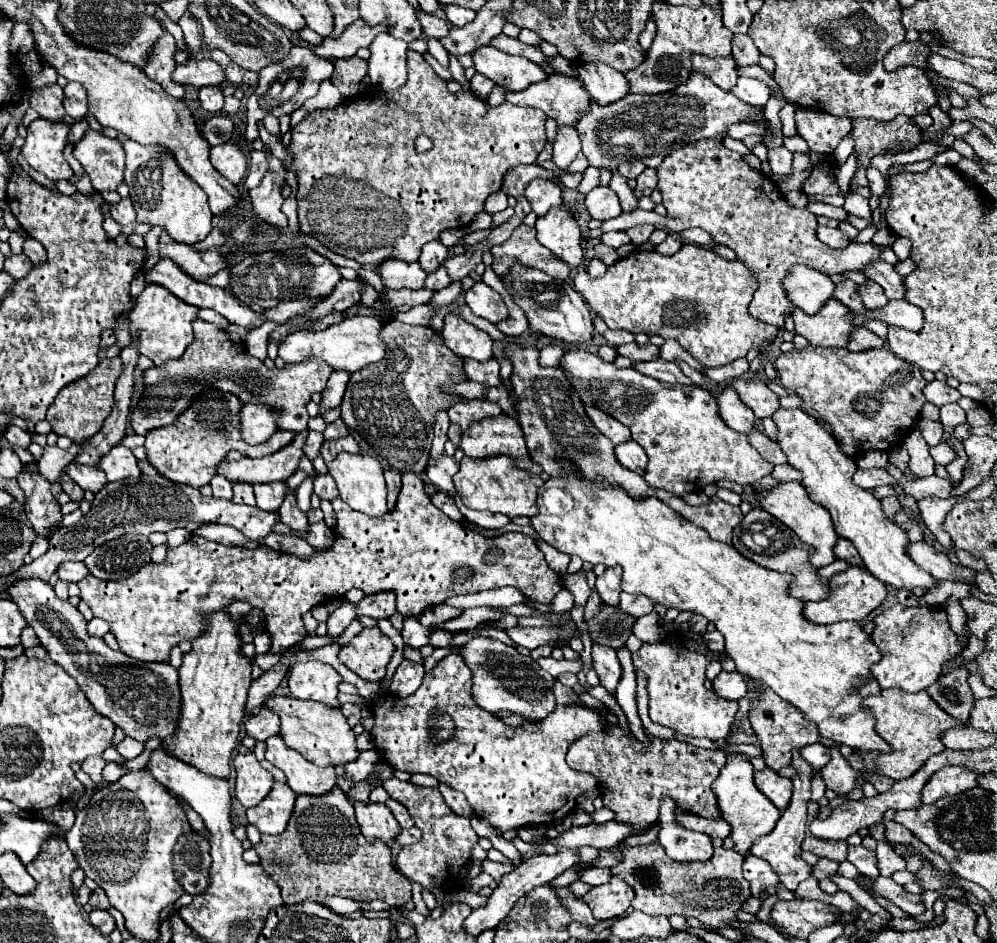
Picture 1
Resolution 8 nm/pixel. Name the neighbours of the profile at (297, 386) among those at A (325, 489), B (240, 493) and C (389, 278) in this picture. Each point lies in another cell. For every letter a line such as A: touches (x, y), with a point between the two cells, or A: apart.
A: apart
B: apart
C: apart

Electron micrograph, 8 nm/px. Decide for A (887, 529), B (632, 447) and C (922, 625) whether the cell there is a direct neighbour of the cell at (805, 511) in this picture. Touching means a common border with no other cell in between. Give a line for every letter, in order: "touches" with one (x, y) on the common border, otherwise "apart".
A: touches (822, 507)
B: apart
C: apart

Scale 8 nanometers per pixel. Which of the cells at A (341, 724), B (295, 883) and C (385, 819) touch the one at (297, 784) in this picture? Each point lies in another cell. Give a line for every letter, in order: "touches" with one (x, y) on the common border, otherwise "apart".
A: touches (301, 753)
B: touches (316, 795)
C: apart

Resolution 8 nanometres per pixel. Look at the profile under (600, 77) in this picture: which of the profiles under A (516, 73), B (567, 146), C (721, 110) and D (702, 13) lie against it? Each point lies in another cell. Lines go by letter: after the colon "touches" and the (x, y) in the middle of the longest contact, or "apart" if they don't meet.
A: apart
B: apart
C: touches (611, 103)
D: touches (628, 82)

